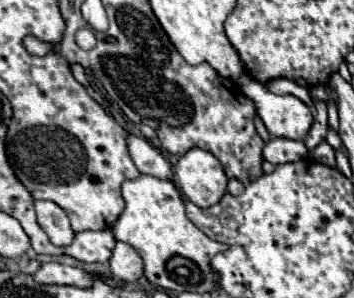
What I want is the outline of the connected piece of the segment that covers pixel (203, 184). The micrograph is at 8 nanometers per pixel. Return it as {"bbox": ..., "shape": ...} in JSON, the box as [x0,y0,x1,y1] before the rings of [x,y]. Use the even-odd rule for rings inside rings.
{"bbox":[174,149,228,207],"shape":[[[190,149],[174,167],[174,177],[184,197],[198,207],[212,207],[226,193],[228,177],[222,163],[208,151]]]}

